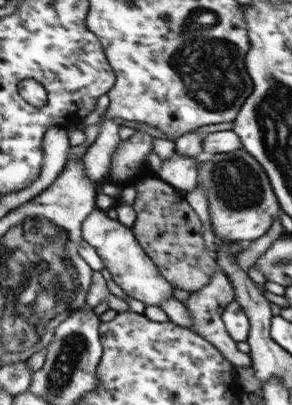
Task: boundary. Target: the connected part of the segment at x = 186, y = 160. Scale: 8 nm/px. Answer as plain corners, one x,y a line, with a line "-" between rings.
174,151
169,159
162,161
161,169
158,170
156,176
175,189
187,193
195,189
198,162
197,158
187,157

